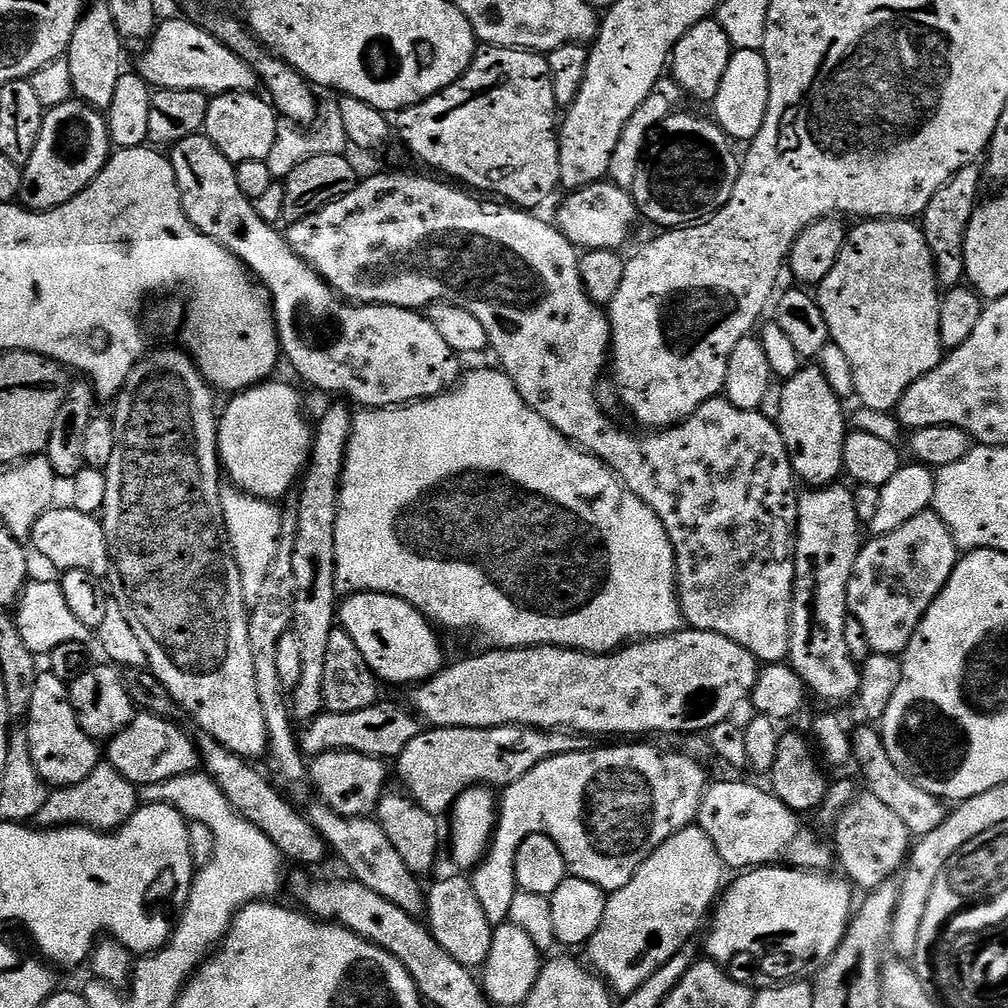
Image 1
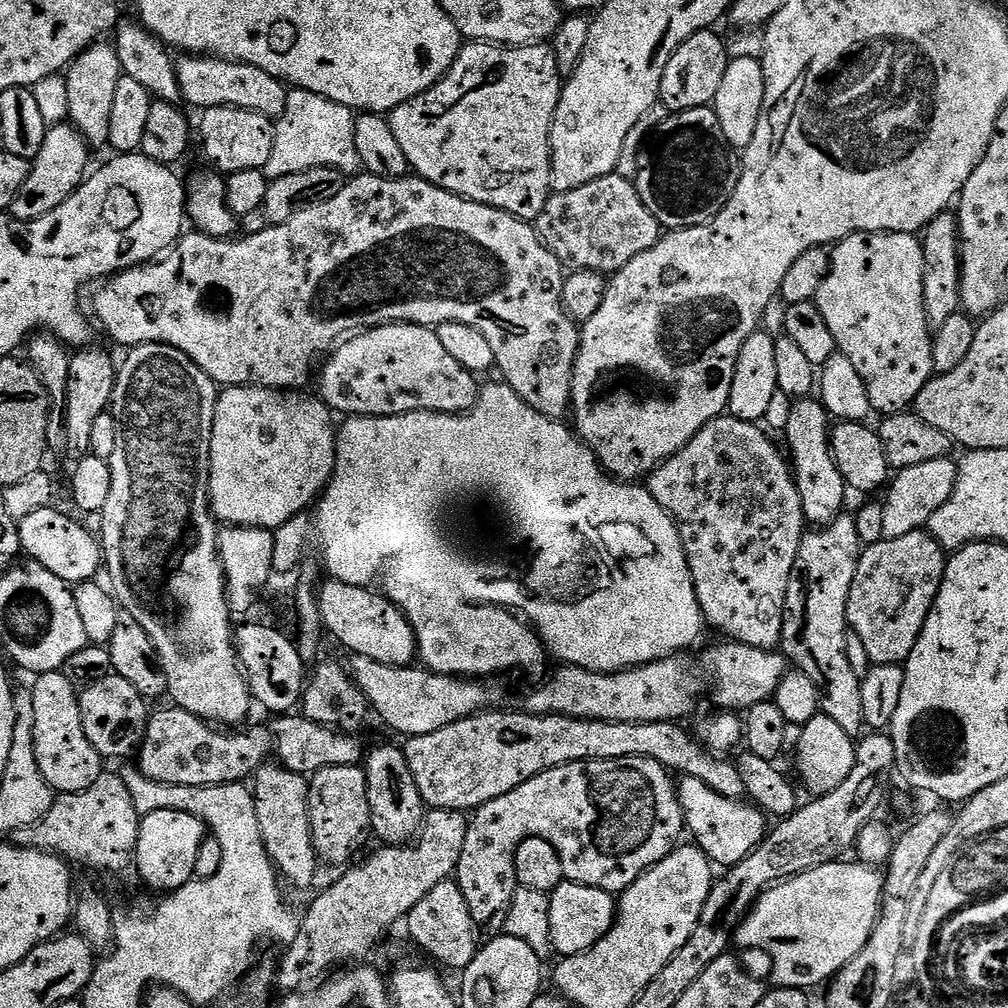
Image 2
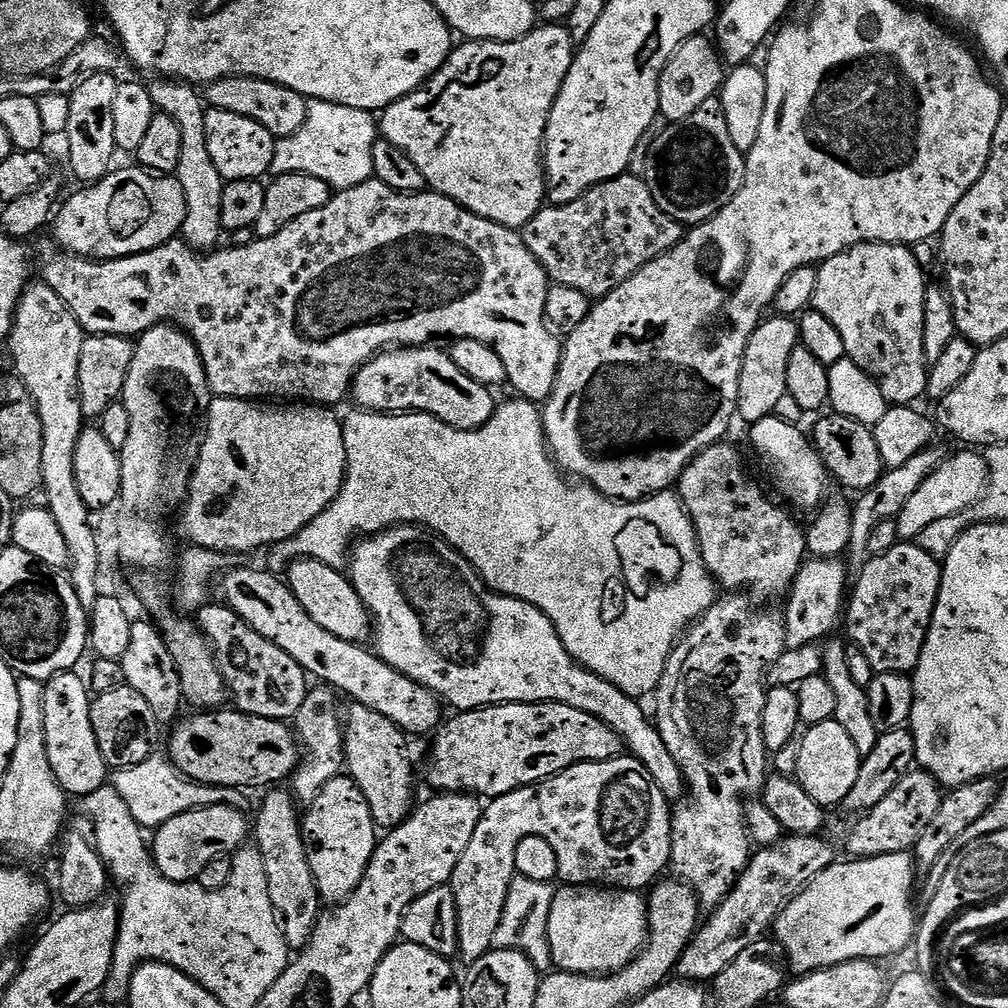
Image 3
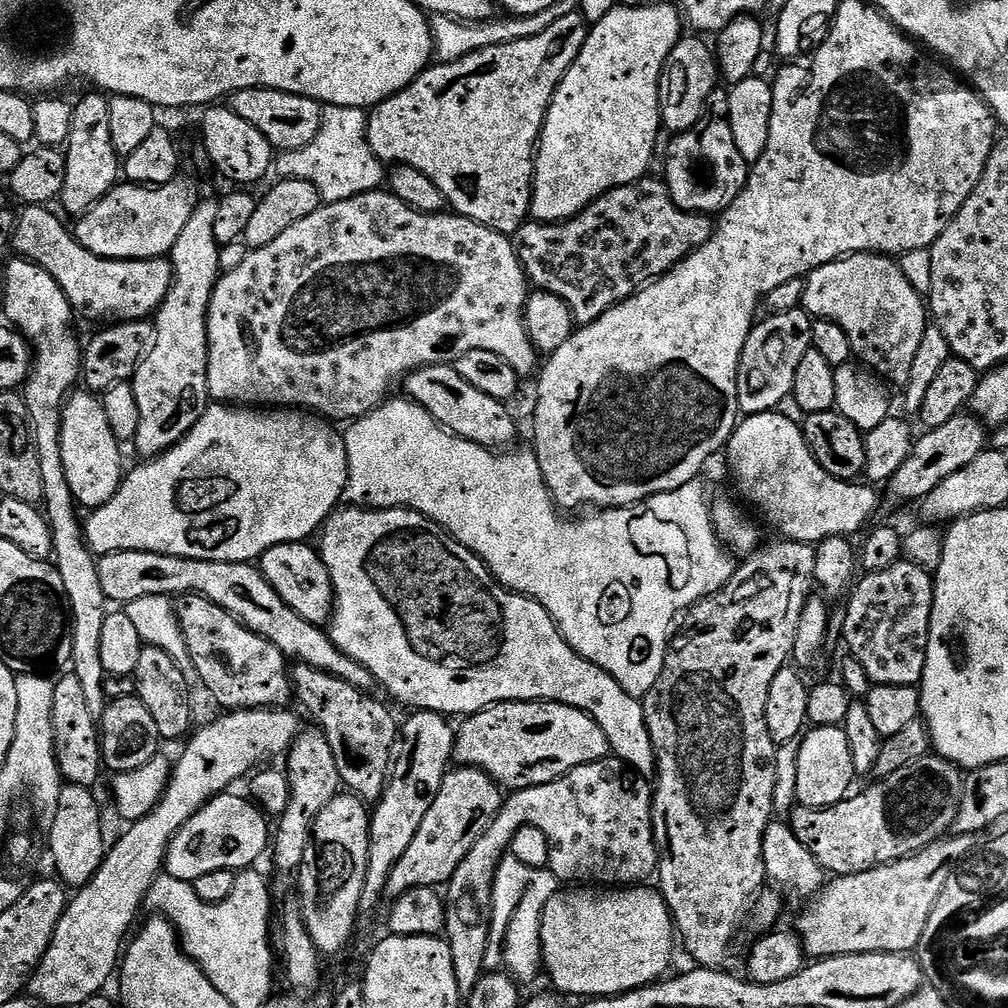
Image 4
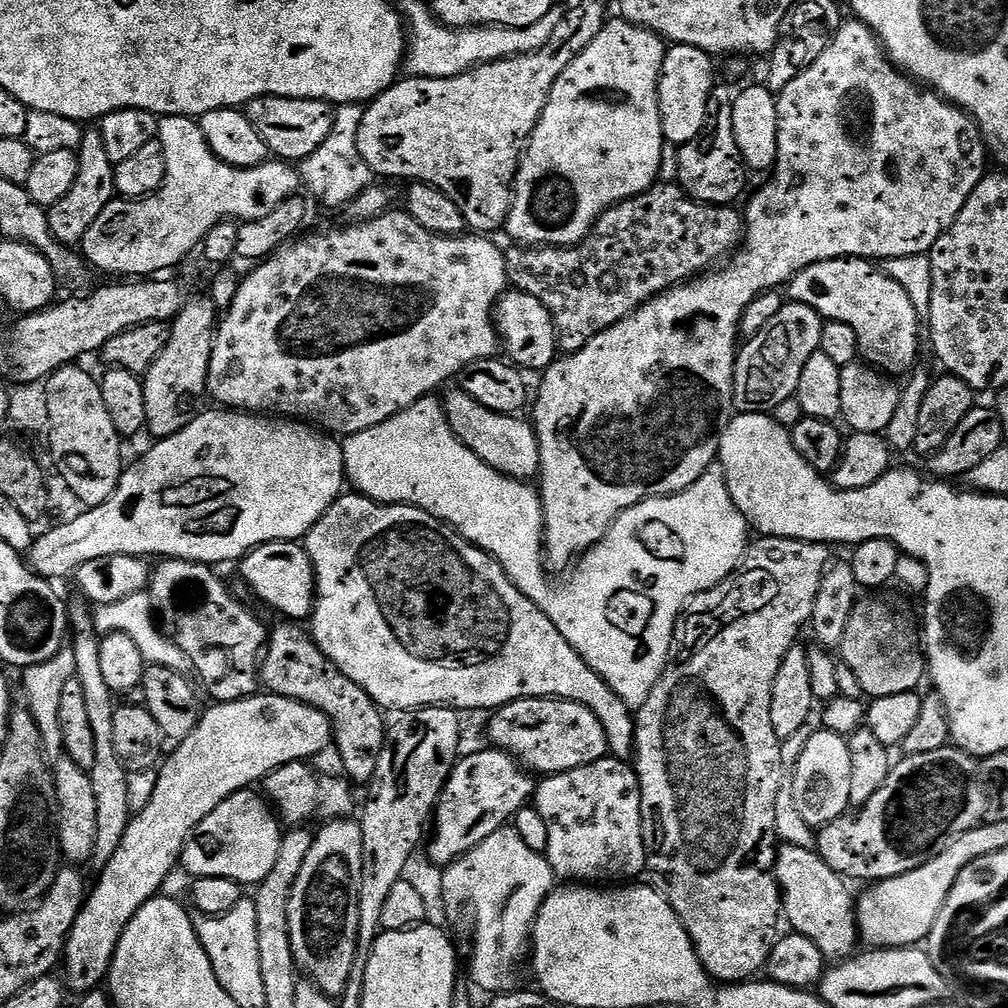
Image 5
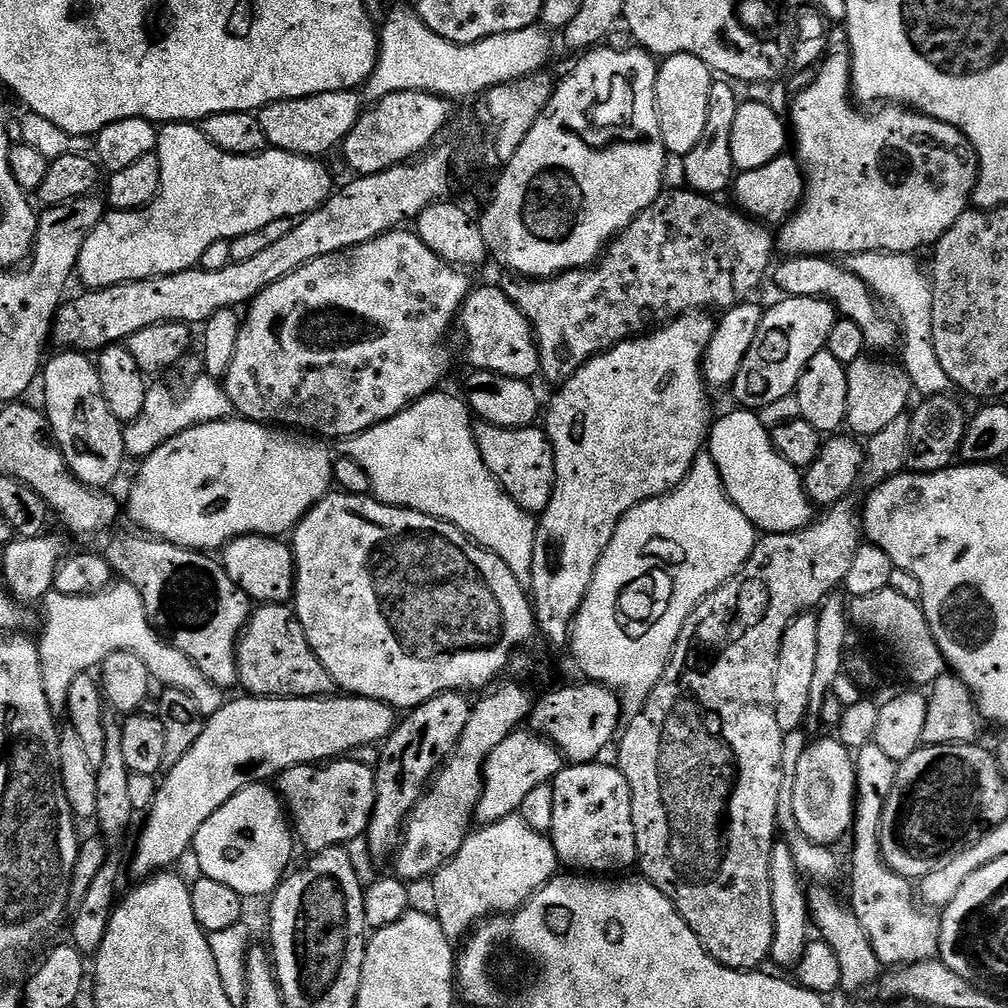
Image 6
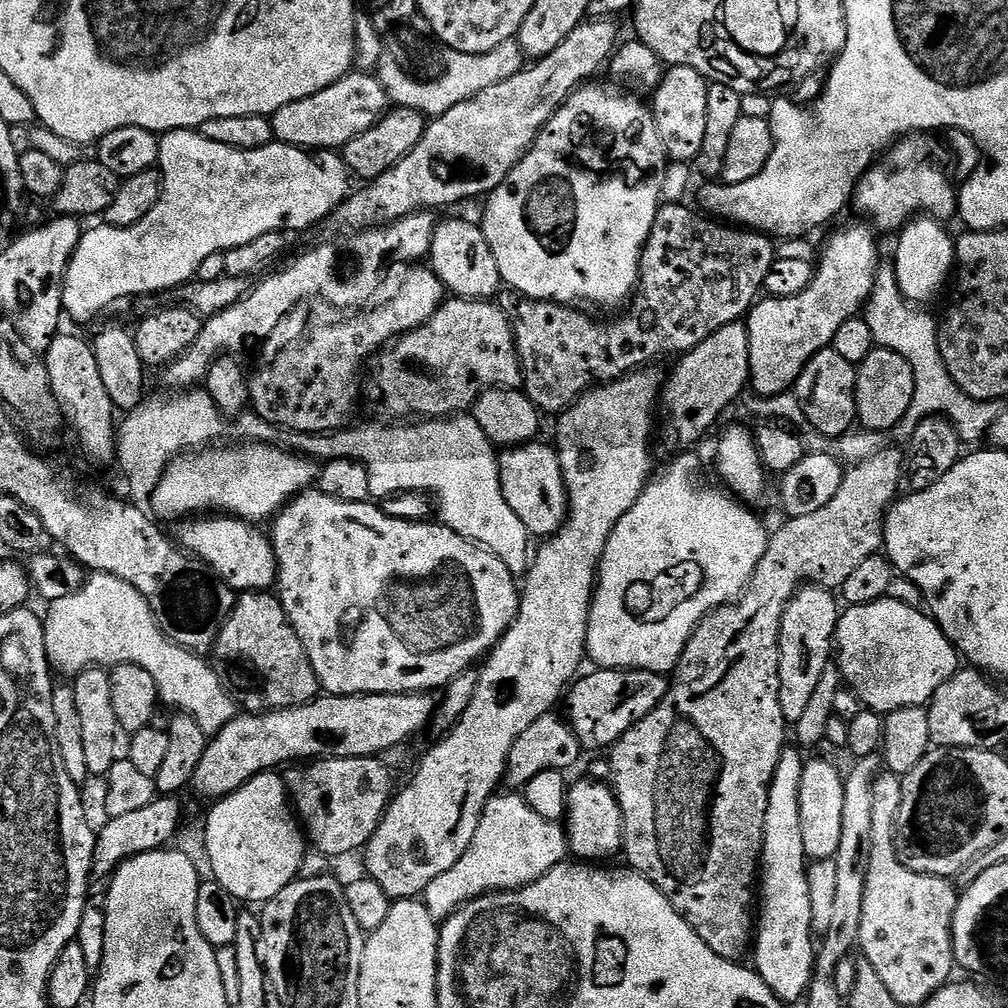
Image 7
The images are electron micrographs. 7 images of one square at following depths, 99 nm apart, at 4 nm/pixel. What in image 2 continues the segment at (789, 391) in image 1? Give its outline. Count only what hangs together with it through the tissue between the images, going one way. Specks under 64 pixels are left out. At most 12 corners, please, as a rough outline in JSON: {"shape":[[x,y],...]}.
{"shape":[[797,399],[782,432],[805,521],[831,524],[846,485],[819,399]]}

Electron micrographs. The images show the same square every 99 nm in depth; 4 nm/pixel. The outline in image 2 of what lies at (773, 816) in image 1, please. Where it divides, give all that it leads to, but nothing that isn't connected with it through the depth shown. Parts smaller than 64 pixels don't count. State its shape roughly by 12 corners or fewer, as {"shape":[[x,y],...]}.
{"shape":[[680,776],[687,831],[713,865],[742,862],[766,816]]}

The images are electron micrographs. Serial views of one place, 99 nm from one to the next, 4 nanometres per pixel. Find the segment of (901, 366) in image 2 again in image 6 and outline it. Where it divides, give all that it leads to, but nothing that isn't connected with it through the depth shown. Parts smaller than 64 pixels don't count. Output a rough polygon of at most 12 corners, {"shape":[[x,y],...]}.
{"shape":[[822,256],[775,265],[785,297],[828,300],[858,322],[873,353],[901,343],[899,323],[860,276]]}

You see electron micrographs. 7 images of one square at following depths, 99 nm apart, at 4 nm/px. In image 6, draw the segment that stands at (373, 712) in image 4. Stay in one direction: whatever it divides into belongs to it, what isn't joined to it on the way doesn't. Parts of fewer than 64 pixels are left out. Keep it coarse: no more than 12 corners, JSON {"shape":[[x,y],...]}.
{"shape":[[260,604],[236,645],[249,696],[334,688],[295,607]]}

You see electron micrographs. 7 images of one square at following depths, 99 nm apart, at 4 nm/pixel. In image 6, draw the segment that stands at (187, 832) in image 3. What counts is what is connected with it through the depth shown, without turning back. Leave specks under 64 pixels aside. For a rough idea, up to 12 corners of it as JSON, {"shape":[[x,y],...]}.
{"shape":[[247,784],[198,830],[206,878],[271,897],[294,832],[275,787]]}

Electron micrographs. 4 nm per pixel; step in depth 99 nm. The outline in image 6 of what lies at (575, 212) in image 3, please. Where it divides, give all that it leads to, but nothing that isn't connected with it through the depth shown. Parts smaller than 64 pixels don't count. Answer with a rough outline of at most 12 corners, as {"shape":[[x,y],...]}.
{"shape":[[660,196],[594,266],[516,278],[540,376],[708,308],[773,267],[763,223]]}

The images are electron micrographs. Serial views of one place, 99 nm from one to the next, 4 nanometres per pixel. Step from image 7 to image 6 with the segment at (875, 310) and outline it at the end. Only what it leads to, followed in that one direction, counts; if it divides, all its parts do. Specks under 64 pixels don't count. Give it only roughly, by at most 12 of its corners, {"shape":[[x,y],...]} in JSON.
{"shape":[[855,252],[846,267],[894,313],[921,397],[953,387],[934,351],[934,294],[911,252]]}

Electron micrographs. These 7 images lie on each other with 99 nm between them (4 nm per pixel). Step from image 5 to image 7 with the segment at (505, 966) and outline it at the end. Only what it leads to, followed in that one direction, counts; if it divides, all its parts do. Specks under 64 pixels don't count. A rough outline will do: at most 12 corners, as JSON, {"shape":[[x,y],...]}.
{"shape":[[523,795],[484,807],[466,854],[422,894],[443,922],[525,888],[569,855],[567,831]]}

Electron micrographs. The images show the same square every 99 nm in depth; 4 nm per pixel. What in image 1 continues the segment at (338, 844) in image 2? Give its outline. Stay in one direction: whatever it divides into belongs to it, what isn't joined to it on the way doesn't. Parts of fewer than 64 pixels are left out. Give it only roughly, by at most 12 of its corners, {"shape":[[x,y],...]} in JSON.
{"shape":[[323,752],[308,764],[321,801],[375,813],[388,768],[378,756]]}

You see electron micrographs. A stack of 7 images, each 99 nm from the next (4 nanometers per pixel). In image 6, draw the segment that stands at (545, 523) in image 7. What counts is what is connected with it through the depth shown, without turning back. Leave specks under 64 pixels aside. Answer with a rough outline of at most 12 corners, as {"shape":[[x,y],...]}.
{"shape":[[477,423],[486,470],[539,514],[556,489],[543,427]]}

